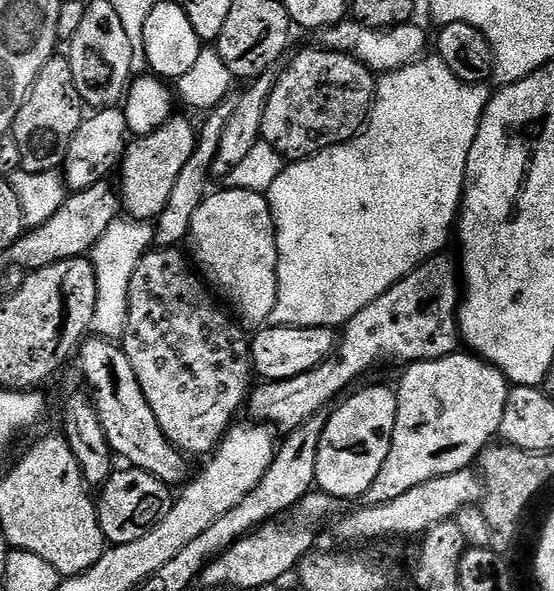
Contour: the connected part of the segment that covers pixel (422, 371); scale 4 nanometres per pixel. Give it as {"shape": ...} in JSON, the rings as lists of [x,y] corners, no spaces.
{"shape":[[[458,352],[439,360],[415,362],[406,365],[404,370],[401,383],[395,386],[397,415],[391,448],[387,452],[387,460],[383,460],[383,468],[379,468],[379,476],[363,495],[364,505],[367,506],[396,500],[403,496],[403,492],[415,488],[415,484],[423,484],[423,480],[435,480],[435,476],[470,469],[480,459],[481,451],[498,437],[503,408],[507,408],[507,396],[511,389],[509,379],[496,366],[489,365],[485,359],[472,353]]]}

